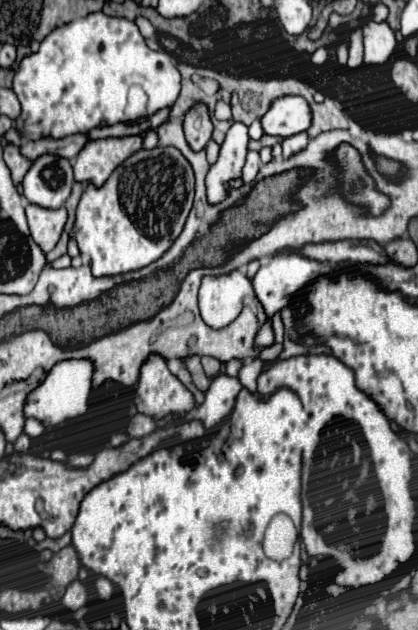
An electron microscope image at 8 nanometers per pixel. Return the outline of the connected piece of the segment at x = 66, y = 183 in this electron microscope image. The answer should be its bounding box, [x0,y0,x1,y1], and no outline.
[22,154,74,208]

